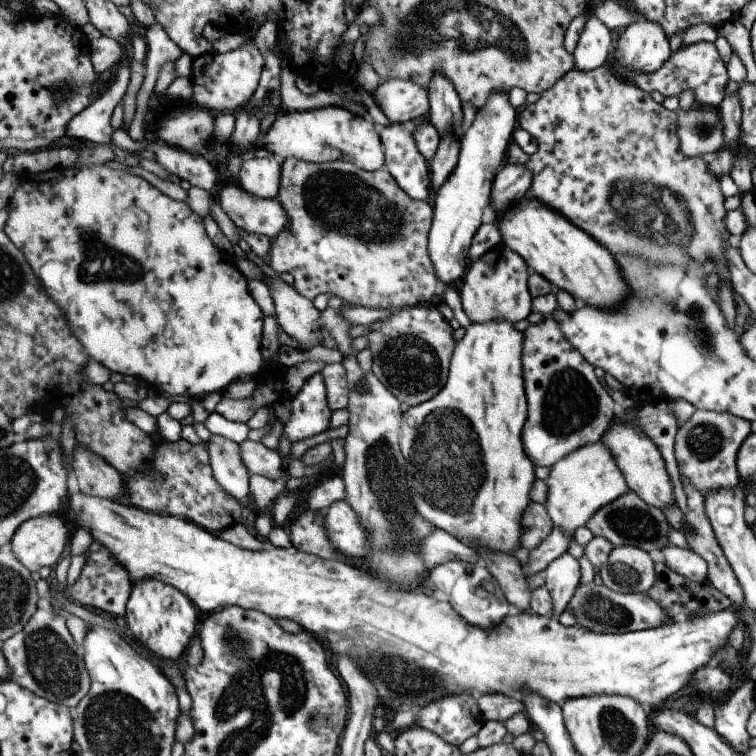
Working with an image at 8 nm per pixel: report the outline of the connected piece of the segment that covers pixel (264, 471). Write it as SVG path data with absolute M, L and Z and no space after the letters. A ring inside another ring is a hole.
M251 440L242 442L240 445L243 460L248 465L250 473L259 473L273 480L279 480L285 476L287 467L283 466L283 457L277 449L271 450L259 441Z

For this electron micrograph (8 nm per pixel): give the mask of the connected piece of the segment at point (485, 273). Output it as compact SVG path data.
M499 246L489 251L468 269L467 276L458 286L462 308L473 323L492 321L525 321L534 312L529 284L527 261L512 248Z

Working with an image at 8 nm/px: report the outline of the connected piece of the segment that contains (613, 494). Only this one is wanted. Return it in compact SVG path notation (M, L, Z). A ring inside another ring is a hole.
M603 440L578 448L564 459L556 462L551 467L550 475L545 481L549 489L548 501L545 506L553 519L554 526L561 527L564 531L572 534L573 538L575 531L579 527L585 527L596 512L599 512L606 504L609 504L612 500L623 496L623 494L629 491L623 473L617 468L615 458L609 452L609 447Z

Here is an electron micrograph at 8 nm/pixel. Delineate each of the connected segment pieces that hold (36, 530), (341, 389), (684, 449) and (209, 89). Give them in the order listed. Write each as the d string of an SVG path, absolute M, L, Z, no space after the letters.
M59 514L57 516L41 515L22 524L14 536L12 549L17 558L20 558L30 571L39 572L45 566L53 568L55 562L59 562L62 559L67 544L69 544L69 528L59 518Z
M330 363L321 373L326 380L328 401L333 412L347 409L350 403L350 384L346 368L342 363Z
M695 409L689 420L676 429L674 457L677 466L703 497L709 491L733 488L739 482L735 459L740 444L750 433L749 423L728 412Z
M255 40L228 53L211 51L192 58L190 78L194 84L194 98L191 103L217 114L227 111L236 113L241 108L245 108L260 86L265 65L266 58L258 49Z

